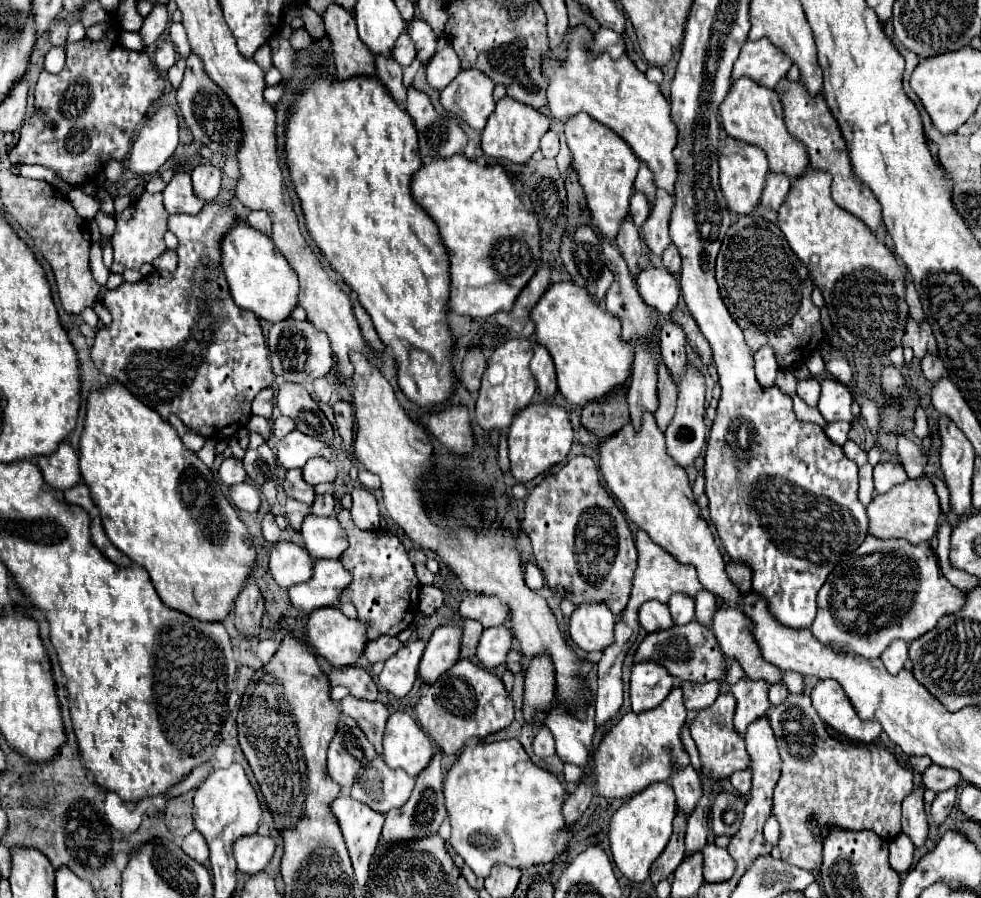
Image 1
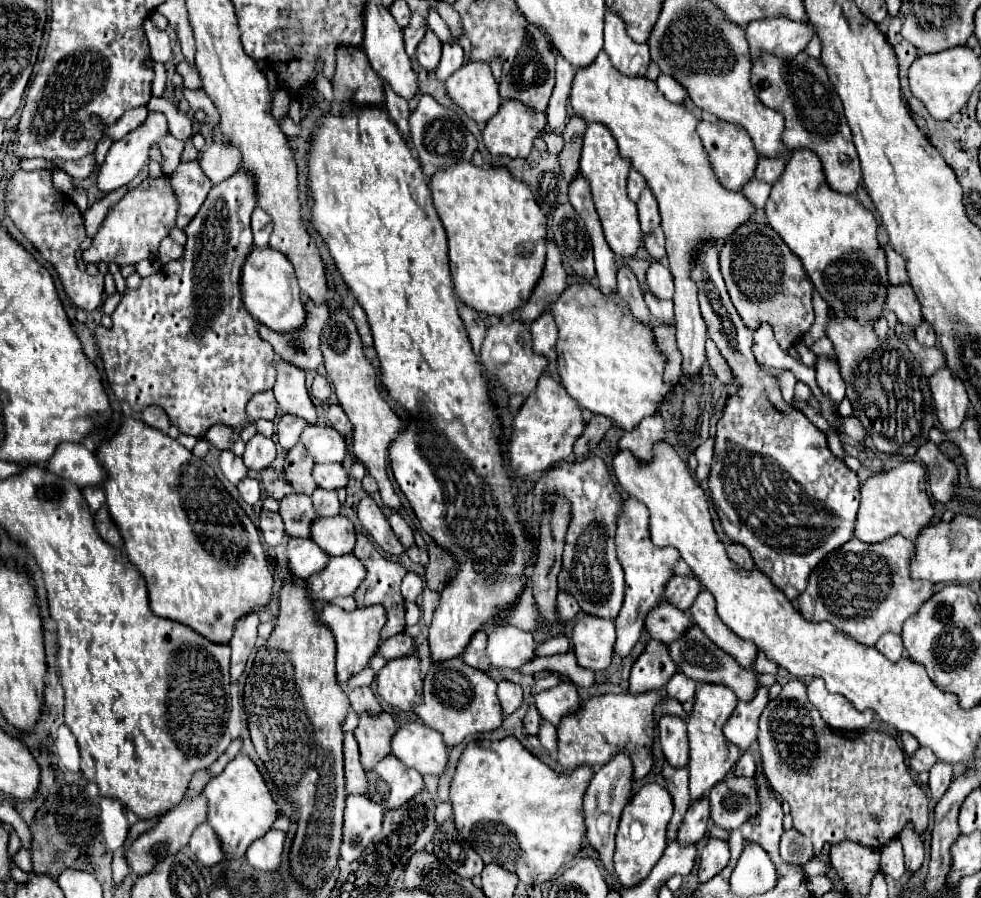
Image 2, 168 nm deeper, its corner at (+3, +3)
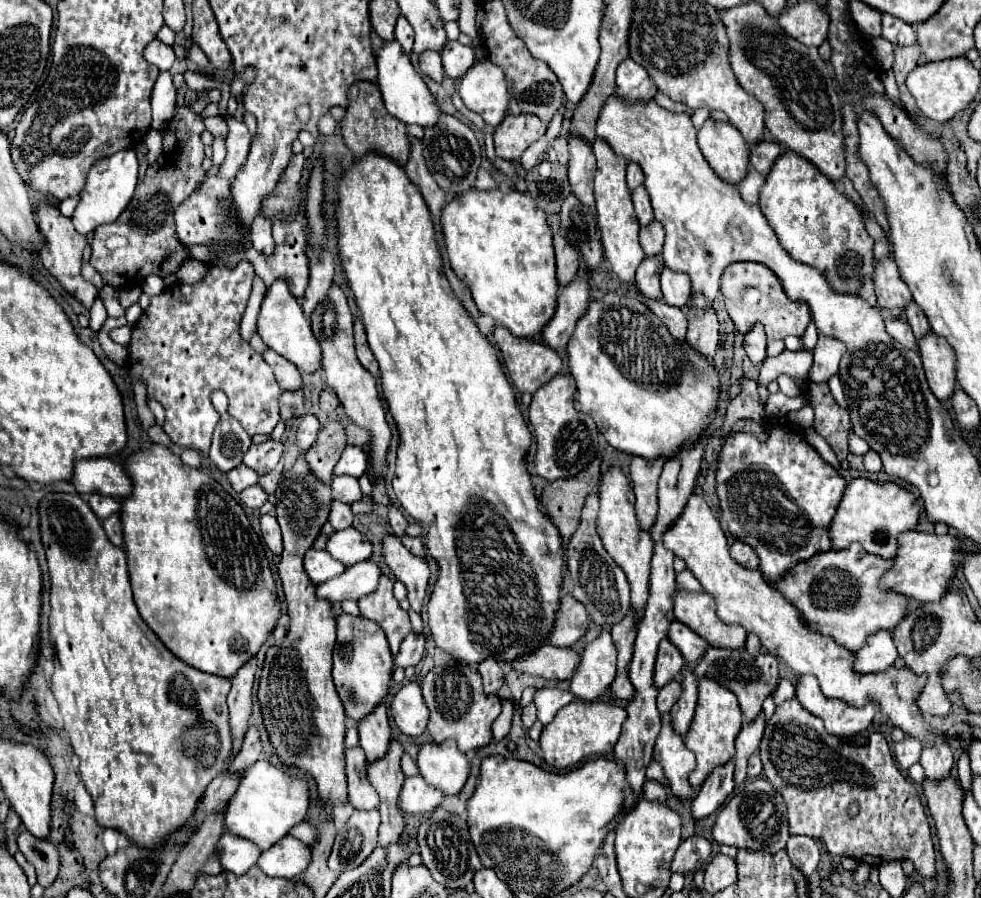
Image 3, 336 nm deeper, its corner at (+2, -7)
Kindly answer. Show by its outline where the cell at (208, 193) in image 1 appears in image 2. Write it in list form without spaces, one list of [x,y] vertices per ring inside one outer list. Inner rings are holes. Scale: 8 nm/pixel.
[[[211,145],[199,157],[199,167],[211,179],[213,185],[217,185],[217,183],[225,181],[227,177],[235,175],[239,171],[239,165],[241,165],[239,151],[231,149],[231,147]]]

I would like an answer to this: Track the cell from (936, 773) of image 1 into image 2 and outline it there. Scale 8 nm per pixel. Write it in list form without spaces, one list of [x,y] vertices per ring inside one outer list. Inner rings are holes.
[[[919,747],[919,751],[915,753],[915,757],[911,757],[911,769],[917,771],[917,773],[931,771],[931,767],[935,765],[935,761],[937,761],[937,757],[935,757],[935,753],[931,753],[931,749]]]

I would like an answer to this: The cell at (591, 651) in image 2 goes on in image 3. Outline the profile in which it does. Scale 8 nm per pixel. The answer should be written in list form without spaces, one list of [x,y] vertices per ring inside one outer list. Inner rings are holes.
[[[608,631],[588,643],[582,653],[582,663],[570,679],[570,691],[584,699],[596,701],[616,677],[616,649]]]

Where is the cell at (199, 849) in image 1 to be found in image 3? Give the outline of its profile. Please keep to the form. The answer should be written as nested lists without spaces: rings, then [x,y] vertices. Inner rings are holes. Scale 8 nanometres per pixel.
[[[228,831],[220,837],[216,851],[222,861],[222,867],[226,871],[232,871],[234,875],[244,875],[252,865],[256,865],[256,859],[262,853],[252,841],[240,839],[238,835],[232,835]]]

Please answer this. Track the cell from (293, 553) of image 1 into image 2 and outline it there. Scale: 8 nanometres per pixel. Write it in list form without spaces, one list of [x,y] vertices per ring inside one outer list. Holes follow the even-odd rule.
[[[291,537],[285,555],[289,573],[299,579],[307,579],[313,573],[321,571],[329,561],[329,555],[323,553],[323,549],[319,549],[309,537]]]

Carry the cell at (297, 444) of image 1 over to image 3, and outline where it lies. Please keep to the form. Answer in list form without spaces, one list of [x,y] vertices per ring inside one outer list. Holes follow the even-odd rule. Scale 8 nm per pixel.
[[[348,445],[334,469],[334,475],[352,475],[362,477],[368,471],[368,451],[364,447]]]

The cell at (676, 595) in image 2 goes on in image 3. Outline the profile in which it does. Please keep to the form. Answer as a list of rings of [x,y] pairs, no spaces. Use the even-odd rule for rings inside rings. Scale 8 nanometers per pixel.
[[[682,571],[676,575],[676,585],[680,589],[686,589],[686,591],[702,591],[702,585],[696,581],[696,577],[690,573],[690,571]]]

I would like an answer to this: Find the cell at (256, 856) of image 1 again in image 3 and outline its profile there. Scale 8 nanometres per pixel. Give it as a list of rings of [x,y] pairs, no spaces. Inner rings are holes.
[[[286,835],[272,849],[268,849],[260,855],[258,865],[270,877],[294,879],[308,867],[310,859],[312,859],[310,845],[304,845],[296,837]]]

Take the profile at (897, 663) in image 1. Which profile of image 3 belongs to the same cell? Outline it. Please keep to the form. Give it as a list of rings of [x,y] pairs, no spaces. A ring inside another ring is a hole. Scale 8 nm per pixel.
[[[876,631],[876,635],[868,637],[868,643],[860,651],[856,651],[854,659],[854,671],[856,673],[884,673],[894,659],[898,657],[898,651],[894,647],[894,641],[888,631]]]

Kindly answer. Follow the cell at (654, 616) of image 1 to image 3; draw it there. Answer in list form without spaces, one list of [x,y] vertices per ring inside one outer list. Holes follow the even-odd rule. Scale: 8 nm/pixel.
[[[672,621],[668,637],[684,655],[686,665],[696,665],[700,661],[700,655],[710,647],[708,643],[704,643],[704,639],[700,639],[700,635],[696,635],[688,625],[680,621]]]

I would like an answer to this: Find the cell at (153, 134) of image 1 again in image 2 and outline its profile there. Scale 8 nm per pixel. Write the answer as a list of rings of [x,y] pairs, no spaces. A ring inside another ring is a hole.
[[[149,115],[137,129],[133,129],[129,135],[125,135],[123,139],[119,139],[119,141],[115,141],[111,145],[111,149],[109,149],[109,153],[107,153],[101,169],[97,173],[97,187],[103,193],[111,193],[111,191],[115,191],[115,189],[131,183],[143,171],[143,167],[149,165],[149,161],[151,161],[149,151],[151,151],[153,145],[157,145],[159,151],[163,153],[163,157],[165,157],[163,169],[169,175],[179,165],[179,157],[181,157],[181,151],[183,151],[183,141],[179,141],[179,139],[175,139],[171,135],[169,123],[167,123],[165,115]]]

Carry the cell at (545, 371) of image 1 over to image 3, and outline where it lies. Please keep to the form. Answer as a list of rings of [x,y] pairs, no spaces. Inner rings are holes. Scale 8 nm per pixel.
[[[576,277],[572,283],[560,289],[558,307],[552,321],[542,331],[542,341],[546,341],[560,355],[564,353],[564,345],[568,343],[576,321],[584,311],[588,311],[590,303],[590,283],[584,277]]]

